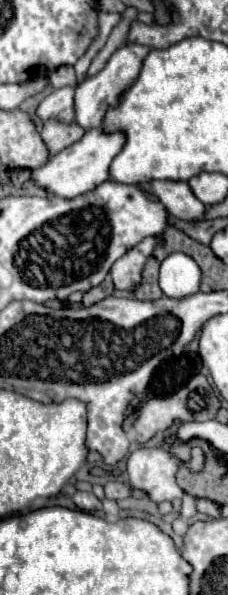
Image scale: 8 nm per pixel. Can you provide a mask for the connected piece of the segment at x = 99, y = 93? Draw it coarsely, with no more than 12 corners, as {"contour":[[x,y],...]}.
{"contour":[[124,44],[76,86],[76,122],[100,128],[150,48]]}

